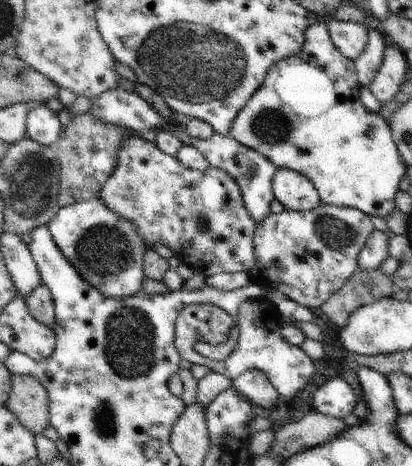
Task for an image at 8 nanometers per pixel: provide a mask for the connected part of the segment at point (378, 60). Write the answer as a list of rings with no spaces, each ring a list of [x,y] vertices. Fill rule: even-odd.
[[[368,29],[365,49],[354,61],[357,79],[361,86],[369,85],[375,79],[382,65],[387,44],[388,40],[383,33],[379,33],[377,29]]]

